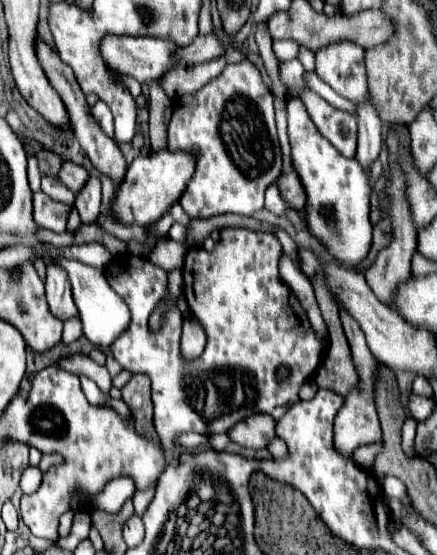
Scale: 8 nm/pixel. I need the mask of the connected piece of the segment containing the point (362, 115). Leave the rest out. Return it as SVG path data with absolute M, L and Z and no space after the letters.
M371 97L367 99L367 105L359 105L357 111L359 111L357 115L359 143L357 143L355 159L369 173L369 167L373 165L373 161L379 157L381 151L381 121L371 105Z

